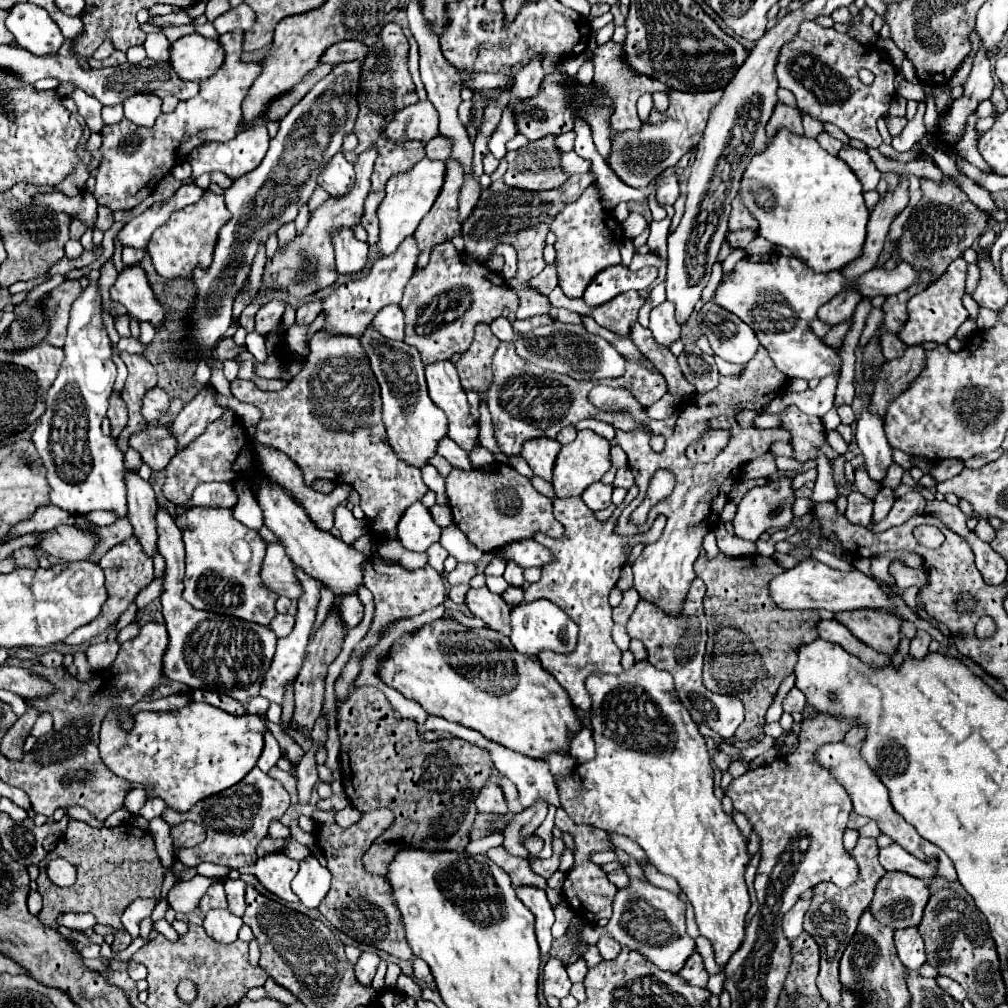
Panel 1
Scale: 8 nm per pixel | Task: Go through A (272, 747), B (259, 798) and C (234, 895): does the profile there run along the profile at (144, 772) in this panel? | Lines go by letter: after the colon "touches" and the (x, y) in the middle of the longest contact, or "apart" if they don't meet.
A: touches (262, 746)
B: touches (210, 796)
C: apart

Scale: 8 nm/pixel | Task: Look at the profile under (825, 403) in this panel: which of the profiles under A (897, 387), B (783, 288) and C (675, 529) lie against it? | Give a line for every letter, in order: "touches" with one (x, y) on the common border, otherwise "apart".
A: apart
B: touches (829, 373)
C: touches (775, 397)

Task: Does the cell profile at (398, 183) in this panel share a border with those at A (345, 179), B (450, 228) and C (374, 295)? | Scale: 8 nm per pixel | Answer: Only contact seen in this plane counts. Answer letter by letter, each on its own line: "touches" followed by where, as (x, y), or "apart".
A: apart
B: touches (434, 201)
C: touches (397, 246)

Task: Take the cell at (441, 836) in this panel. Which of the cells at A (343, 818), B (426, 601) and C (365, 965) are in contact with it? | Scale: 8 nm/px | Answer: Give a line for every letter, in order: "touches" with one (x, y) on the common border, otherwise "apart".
A: touches (356, 808)
B: touches (347, 698)
C: apart

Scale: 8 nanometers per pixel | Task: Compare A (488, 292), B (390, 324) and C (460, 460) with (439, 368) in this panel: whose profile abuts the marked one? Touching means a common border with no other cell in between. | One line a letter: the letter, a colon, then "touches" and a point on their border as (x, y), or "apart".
A: touches (436, 361)
B: apart
C: touches (458, 445)

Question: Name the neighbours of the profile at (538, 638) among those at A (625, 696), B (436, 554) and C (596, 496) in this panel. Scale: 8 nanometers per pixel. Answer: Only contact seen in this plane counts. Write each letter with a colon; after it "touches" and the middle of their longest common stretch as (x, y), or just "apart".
A: apart
B: apart
C: apart

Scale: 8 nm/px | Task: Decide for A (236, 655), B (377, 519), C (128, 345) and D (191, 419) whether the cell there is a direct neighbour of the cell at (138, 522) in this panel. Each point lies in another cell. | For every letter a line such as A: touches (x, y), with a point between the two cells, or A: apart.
A: touches (156, 529)
B: apart
C: apart
D: apart

